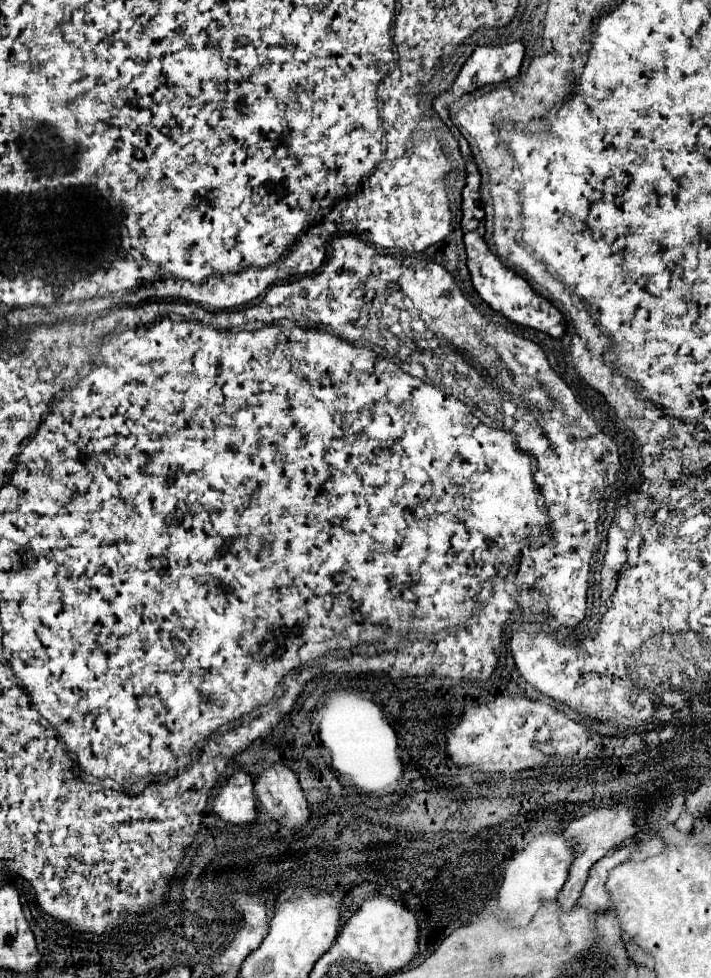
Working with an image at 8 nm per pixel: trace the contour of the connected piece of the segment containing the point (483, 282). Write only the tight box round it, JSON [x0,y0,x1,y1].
[465,229,567,339]

